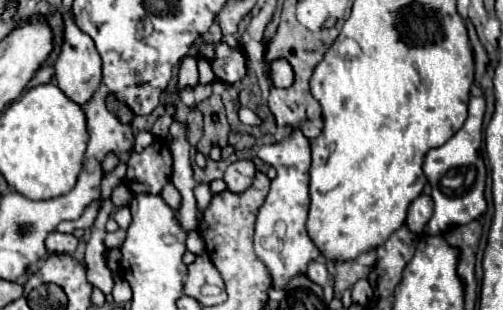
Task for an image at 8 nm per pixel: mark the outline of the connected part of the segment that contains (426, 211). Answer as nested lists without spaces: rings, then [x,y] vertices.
[[[421,194],[417,200],[413,200],[413,204],[409,206],[409,212],[407,212],[407,228],[413,232],[413,234],[421,234],[429,222],[433,214],[433,200],[425,194]]]

